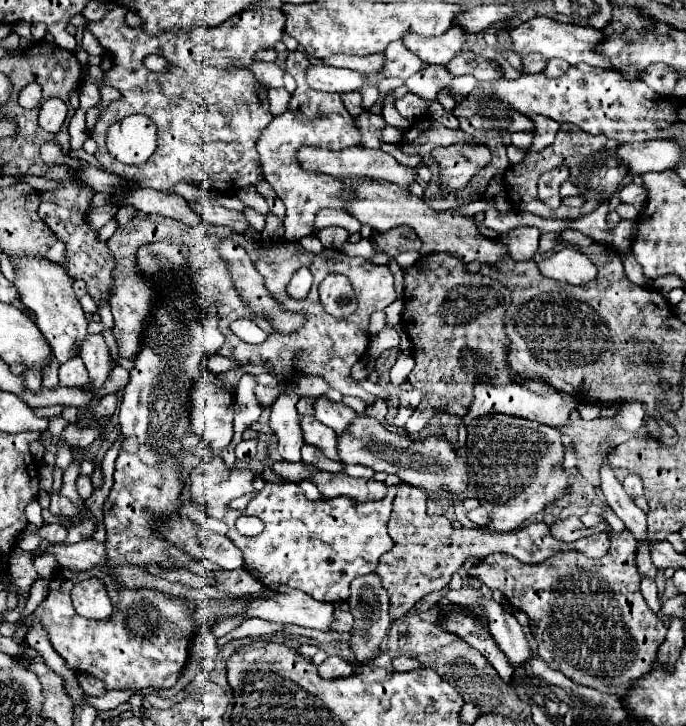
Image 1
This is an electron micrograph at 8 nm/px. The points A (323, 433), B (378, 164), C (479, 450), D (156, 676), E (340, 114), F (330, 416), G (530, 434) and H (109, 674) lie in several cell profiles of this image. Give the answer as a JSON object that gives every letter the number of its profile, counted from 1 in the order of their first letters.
{"A":1,"B":2,"C":3,"D":4,"E":5,"F":6,"G":3,"H":4}

